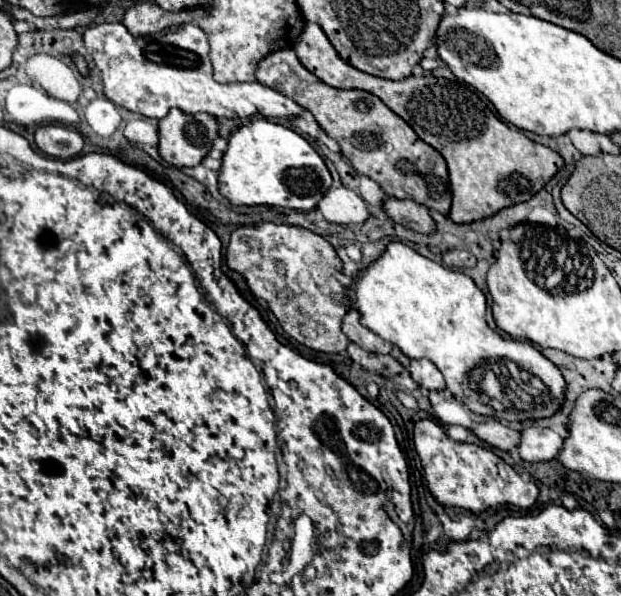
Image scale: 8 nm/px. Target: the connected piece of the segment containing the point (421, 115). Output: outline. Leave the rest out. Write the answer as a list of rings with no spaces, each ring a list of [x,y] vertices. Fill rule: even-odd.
[[[306,21],[304,31],[294,43],[294,51],[302,65],[312,71],[326,85],[336,89],[362,89],[380,97],[396,115],[400,115],[416,135],[432,145],[444,159],[450,171],[452,185],[452,209],[450,219],[454,223],[482,221],[494,213],[528,201],[536,195],[564,165],[562,157],[542,143],[534,143],[516,127],[512,129],[500,121],[490,109],[492,103],[470,87],[452,85],[452,81],[440,77],[406,77],[402,81],[390,81],[382,77],[370,77],[352,65],[346,65],[320,25]]]

